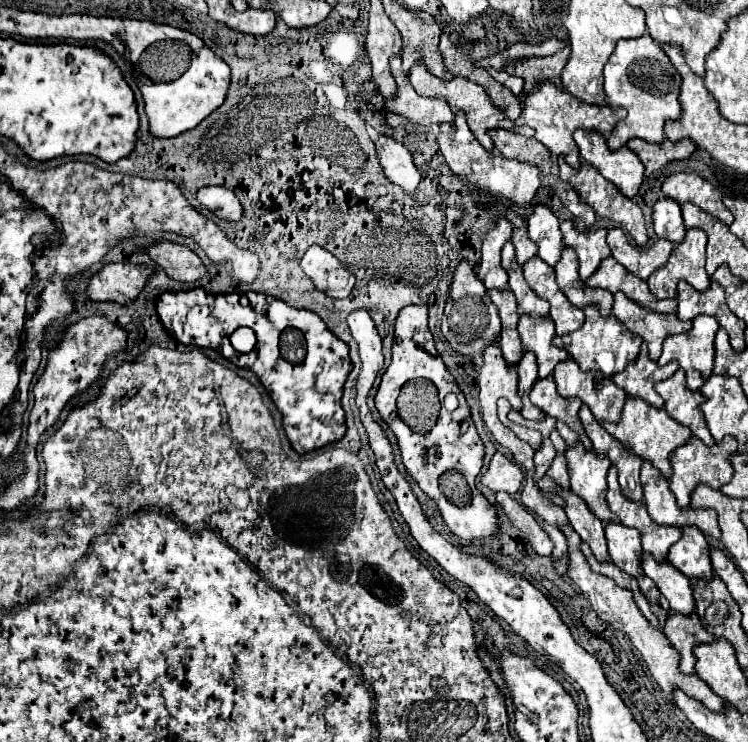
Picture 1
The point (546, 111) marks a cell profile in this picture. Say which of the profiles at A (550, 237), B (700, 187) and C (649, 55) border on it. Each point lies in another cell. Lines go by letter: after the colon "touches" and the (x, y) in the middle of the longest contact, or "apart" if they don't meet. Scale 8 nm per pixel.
A: apart
B: apart
C: touches (620, 120)

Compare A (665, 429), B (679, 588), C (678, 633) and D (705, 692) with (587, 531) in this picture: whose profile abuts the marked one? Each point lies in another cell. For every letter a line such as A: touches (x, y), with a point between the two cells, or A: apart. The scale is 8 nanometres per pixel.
A: apart
B: apart
C: apart
D: touches (575, 532)

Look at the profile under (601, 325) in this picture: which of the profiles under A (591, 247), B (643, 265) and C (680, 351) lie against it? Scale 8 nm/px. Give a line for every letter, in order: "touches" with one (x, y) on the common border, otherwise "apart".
A: apart
B: apart
C: apart

